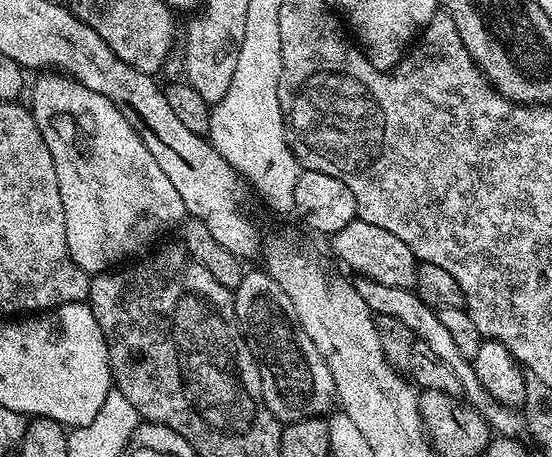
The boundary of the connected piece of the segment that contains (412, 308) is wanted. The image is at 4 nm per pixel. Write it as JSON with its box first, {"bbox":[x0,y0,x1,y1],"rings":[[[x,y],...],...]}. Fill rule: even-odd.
{"bbox":[354,277,525,439],"rings":[[[361,277],[355,279],[354,285],[358,296],[362,296],[362,300],[366,300],[366,308],[370,308],[373,315],[395,316],[396,319],[402,320],[402,324],[406,324],[406,328],[410,328],[410,332],[416,337],[417,343],[430,348],[430,352],[434,352],[434,356],[439,356],[451,368],[454,376],[458,376],[463,401],[467,402],[469,406],[473,406],[488,421],[489,427],[499,437],[519,439],[525,433],[524,410],[502,404],[498,400],[494,400],[490,396],[490,392],[486,392],[482,380],[478,380],[478,372],[474,372],[470,359],[462,356],[462,352],[458,352],[458,344],[454,344],[450,331],[440,323],[439,313],[423,303],[415,289],[390,288],[390,284],[378,284],[378,280]]]}

